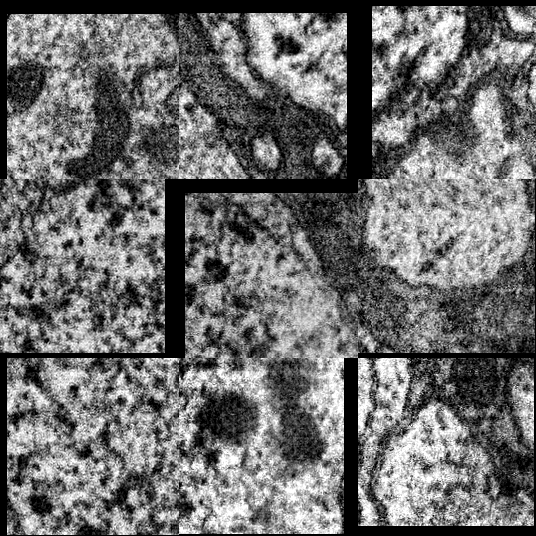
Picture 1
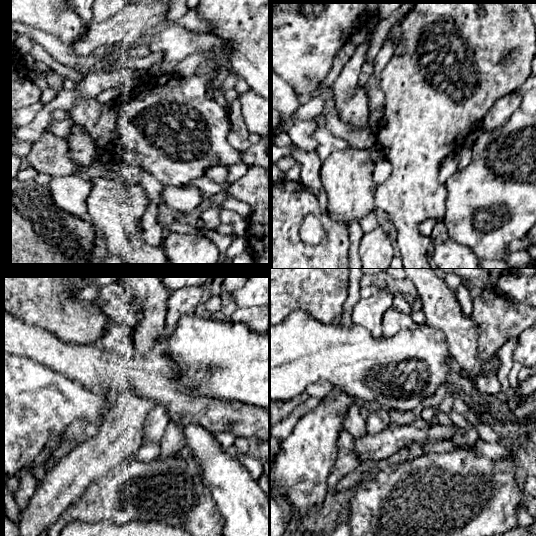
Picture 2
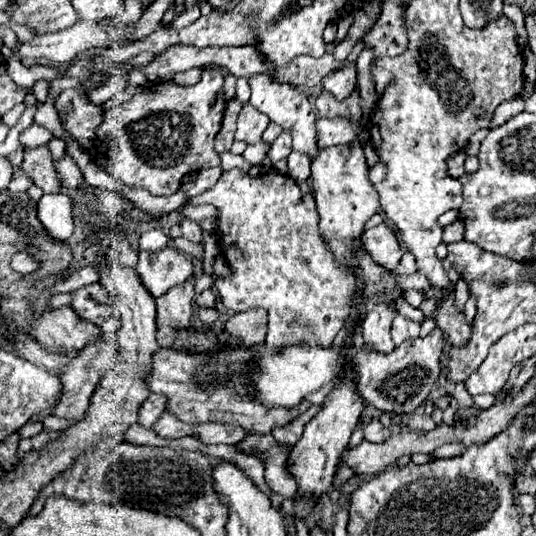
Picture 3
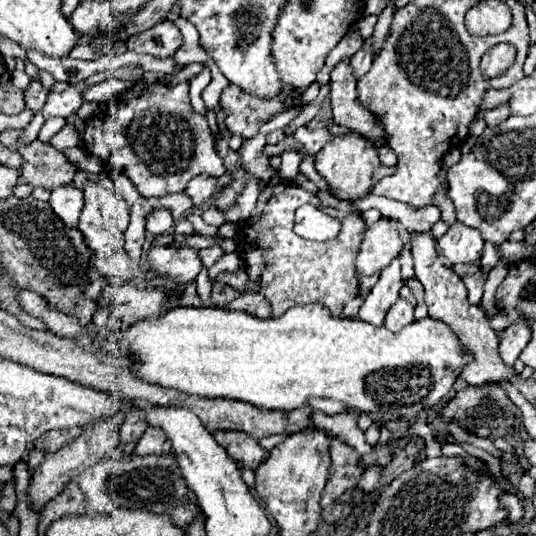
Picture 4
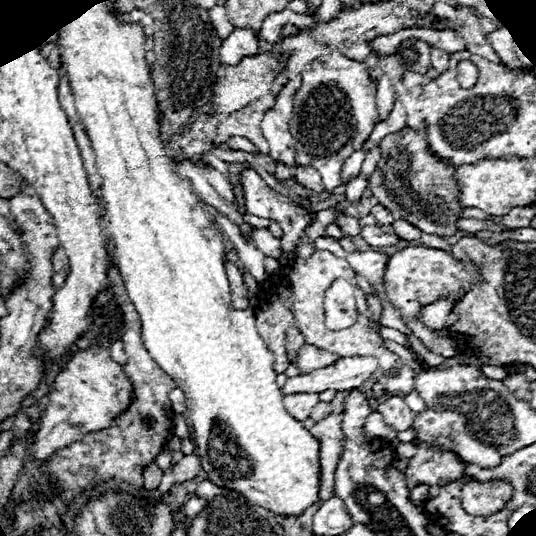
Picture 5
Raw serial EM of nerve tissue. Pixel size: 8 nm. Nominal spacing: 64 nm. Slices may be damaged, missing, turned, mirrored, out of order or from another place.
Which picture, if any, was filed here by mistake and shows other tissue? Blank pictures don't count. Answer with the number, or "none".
1

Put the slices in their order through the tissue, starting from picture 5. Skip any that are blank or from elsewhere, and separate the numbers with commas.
5, 4, 2, 3

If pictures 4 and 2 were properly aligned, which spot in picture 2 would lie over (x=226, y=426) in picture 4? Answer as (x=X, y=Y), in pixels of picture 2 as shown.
(x=237, y=432)

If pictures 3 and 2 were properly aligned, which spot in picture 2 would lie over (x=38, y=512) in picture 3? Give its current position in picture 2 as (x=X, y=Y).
(x=55, y=535)

